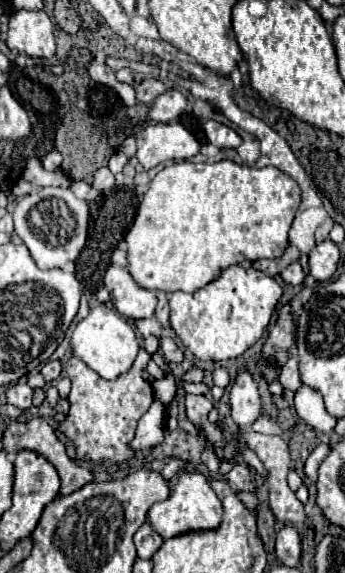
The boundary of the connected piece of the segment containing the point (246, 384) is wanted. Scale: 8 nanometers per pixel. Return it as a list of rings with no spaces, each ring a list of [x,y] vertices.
[[[240,369],[238,377],[234,379],[234,385],[230,389],[230,407],[232,407],[232,419],[240,427],[250,427],[262,413],[258,385],[254,383],[252,375],[246,369]]]

